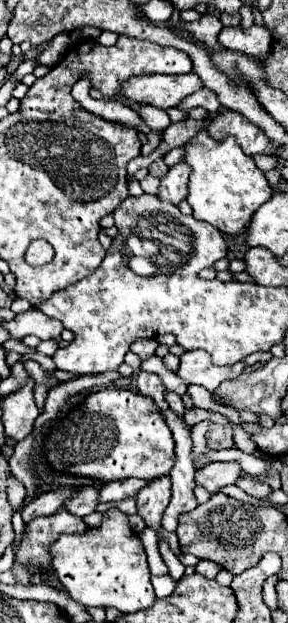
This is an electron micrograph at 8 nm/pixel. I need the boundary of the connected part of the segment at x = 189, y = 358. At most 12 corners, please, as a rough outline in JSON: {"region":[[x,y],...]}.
{"region":[[204,350],[180,356],[176,374],[186,384],[214,392],[236,378],[244,362],[216,366]]}

